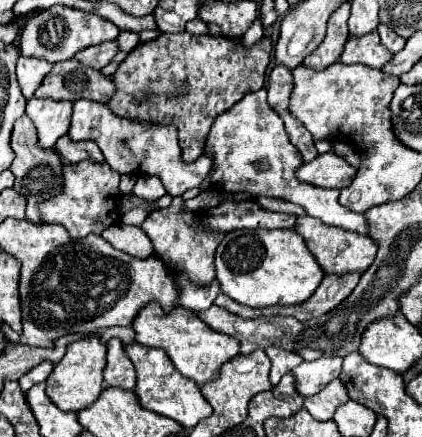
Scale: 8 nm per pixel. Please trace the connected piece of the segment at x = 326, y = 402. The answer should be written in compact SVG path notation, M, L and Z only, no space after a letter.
M339 378L331 380L319 394L305 398L305 408L317 420L333 420L335 410L349 400L349 394Z

